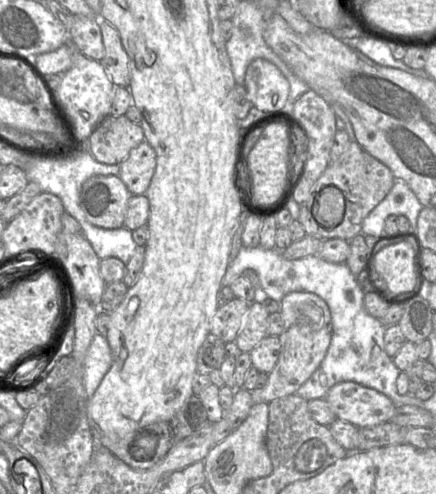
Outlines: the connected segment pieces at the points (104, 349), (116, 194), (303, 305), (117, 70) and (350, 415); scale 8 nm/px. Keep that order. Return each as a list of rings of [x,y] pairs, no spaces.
[[[96,333],[84,357],[83,385],[88,399],[93,396],[112,364],[112,352],[105,336]]]
[[[96,175],[83,183],[79,205],[92,225],[115,229],[124,226],[131,196],[118,175]]]
[[[290,292],[281,301],[281,315],[284,322],[282,333],[278,336],[281,344],[279,359],[268,374],[267,384],[261,389],[254,389],[251,392],[255,402],[270,403],[273,400],[295,394],[310,376],[320,366],[324,359],[332,338],[331,312],[327,303],[317,294],[310,292]]]
[[[99,19],[105,55],[101,61],[115,87],[129,87],[130,60],[122,45],[118,30],[104,19]]]
[[[353,381],[340,382],[325,396],[337,418],[357,428],[389,422],[396,405],[381,392]]]

